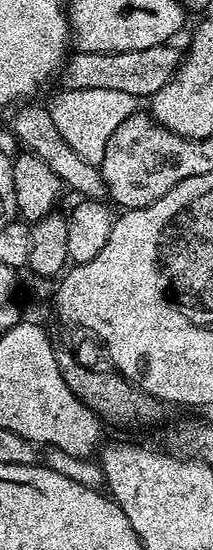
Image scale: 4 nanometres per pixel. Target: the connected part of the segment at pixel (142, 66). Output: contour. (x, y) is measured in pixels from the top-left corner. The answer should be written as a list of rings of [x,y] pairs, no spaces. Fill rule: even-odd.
[[[169,43],[148,46],[148,50],[128,50],[127,52],[80,52],[69,57],[60,81],[63,89],[72,90],[121,90],[139,98],[149,98],[174,77],[180,67],[180,52],[170,48]]]

